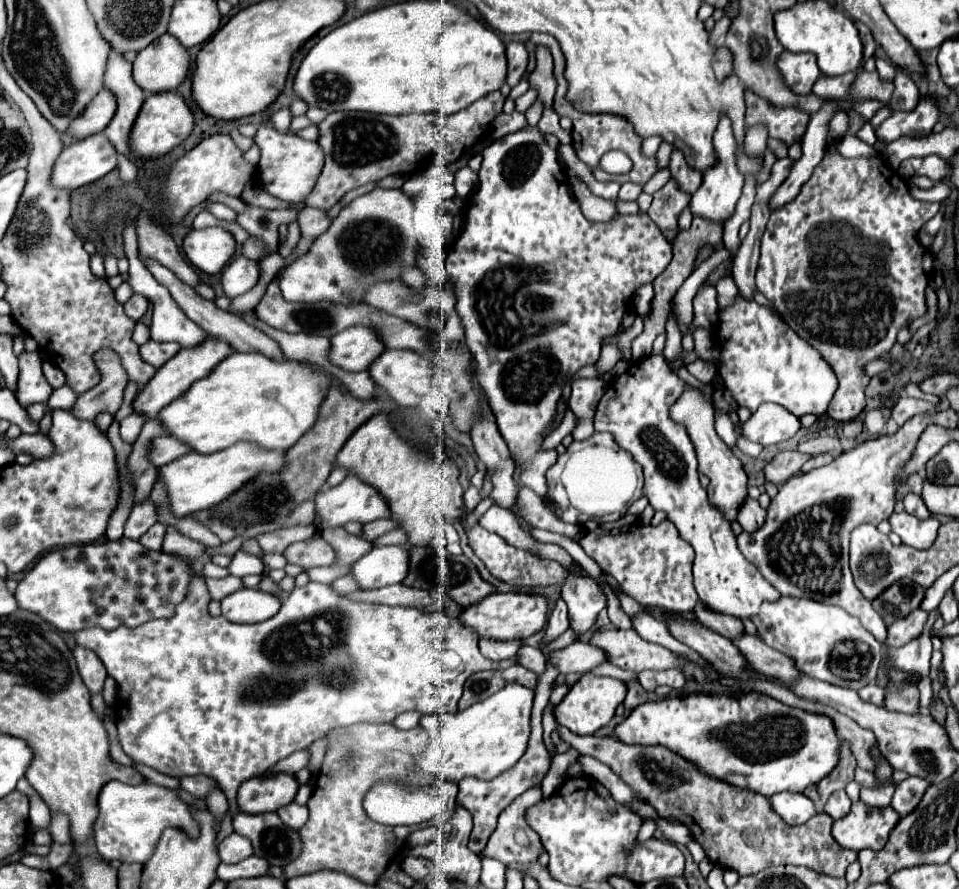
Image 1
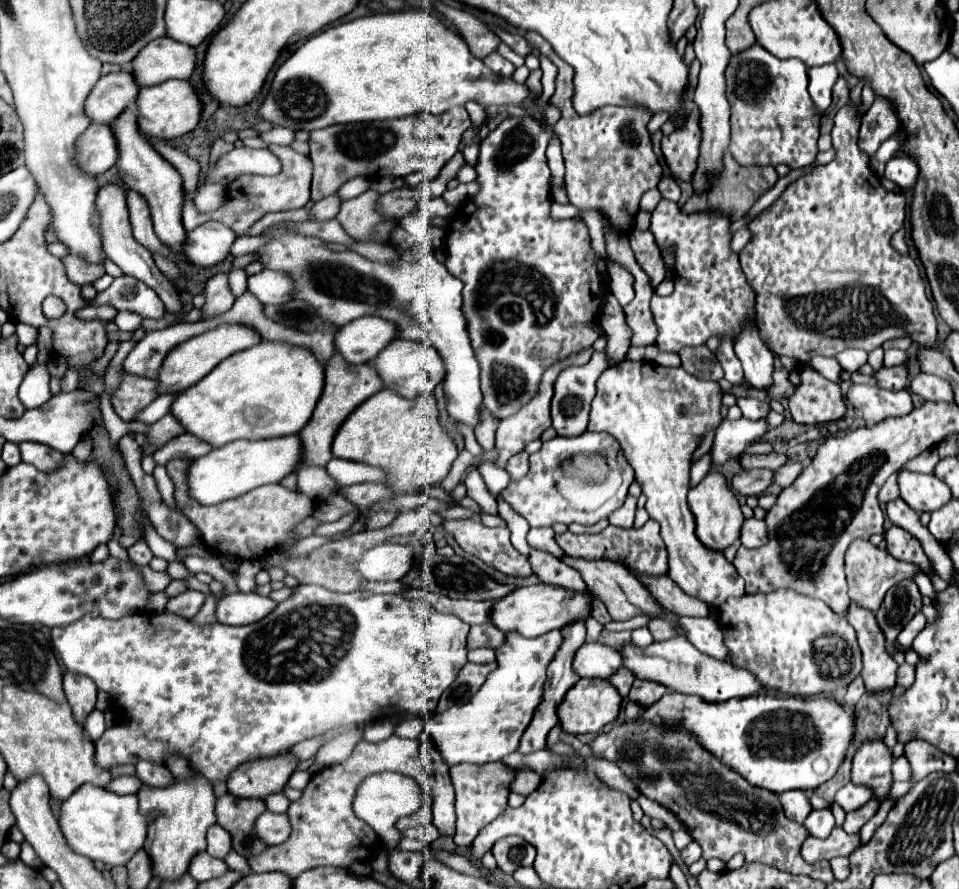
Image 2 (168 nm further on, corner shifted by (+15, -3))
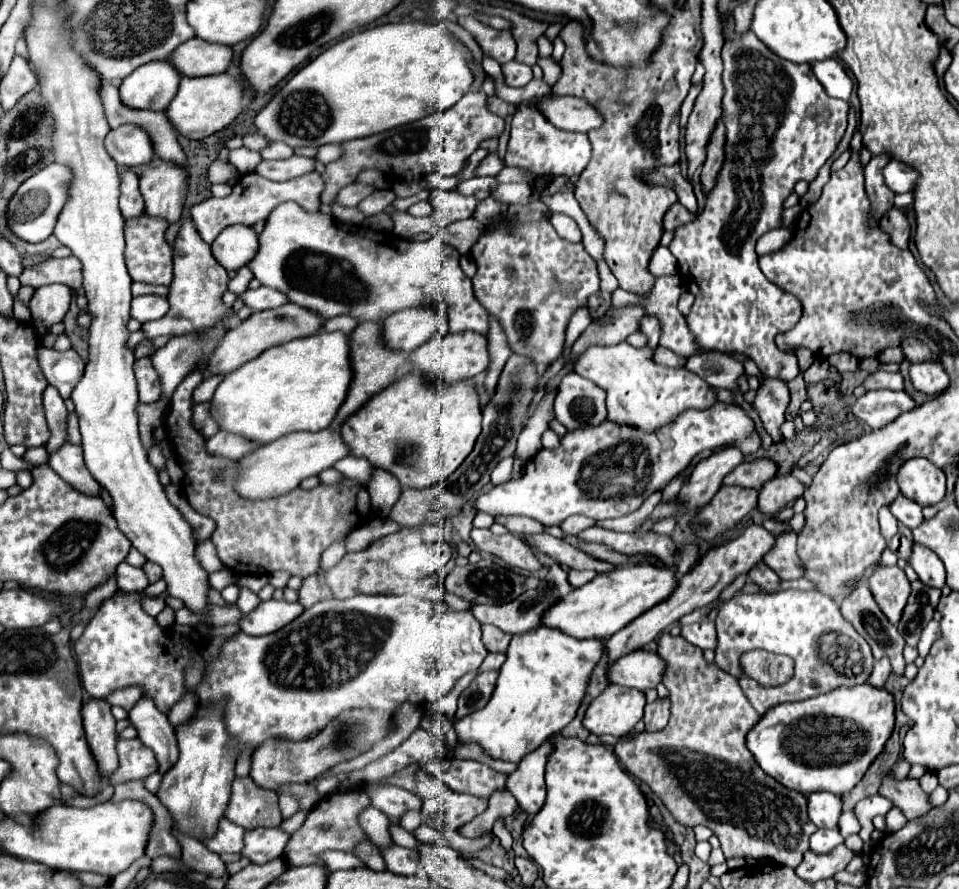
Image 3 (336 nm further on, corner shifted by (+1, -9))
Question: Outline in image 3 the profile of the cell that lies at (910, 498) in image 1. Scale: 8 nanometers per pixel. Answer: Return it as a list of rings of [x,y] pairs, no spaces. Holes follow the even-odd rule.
[[[898,496],[892,504],[890,504],[890,510],[892,514],[896,516],[898,522],[902,522],[906,528],[914,530],[918,528],[922,522],[924,522],[924,516],[922,516],[922,508],[918,504],[914,504],[910,498],[906,496]]]

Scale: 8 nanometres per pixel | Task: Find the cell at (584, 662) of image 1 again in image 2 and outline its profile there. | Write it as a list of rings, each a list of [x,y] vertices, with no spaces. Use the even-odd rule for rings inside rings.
[[[594,642],[584,644],[574,656],[574,670],[582,678],[610,678],[618,668],[622,668],[622,654],[618,648]]]

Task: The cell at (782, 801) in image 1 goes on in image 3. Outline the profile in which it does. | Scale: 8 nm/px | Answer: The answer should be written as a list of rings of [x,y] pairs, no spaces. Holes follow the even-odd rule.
[[[812,792],[808,796],[808,818],[818,828],[836,828],[840,814],[842,814],[840,796],[830,792]]]

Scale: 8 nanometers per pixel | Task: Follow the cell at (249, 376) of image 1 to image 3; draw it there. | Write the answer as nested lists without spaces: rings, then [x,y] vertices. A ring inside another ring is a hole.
[[[332,332],[330,336],[306,336],[274,346],[224,376],[210,400],[210,414],[218,422],[220,430],[234,432],[256,444],[268,444],[290,432],[320,432],[332,424],[340,404],[346,398],[350,380],[352,370],[348,362],[348,336],[342,336],[342,332]]]

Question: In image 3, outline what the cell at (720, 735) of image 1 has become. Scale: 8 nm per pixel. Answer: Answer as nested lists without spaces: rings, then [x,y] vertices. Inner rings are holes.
[[[862,684],[770,708],[750,728],[746,748],[768,776],[790,790],[800,794],[826,790],[844,796],[860,782],[868,766],[882,752],[892,728],[894,698],[886,690]]]

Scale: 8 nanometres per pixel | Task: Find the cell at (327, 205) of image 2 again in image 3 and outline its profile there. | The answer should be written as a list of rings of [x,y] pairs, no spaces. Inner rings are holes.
[[[354,182],[354,184],[348,184],[346,188],[342,188],[342,190],[338,192],[336,202],[338,202],[340,206],[356,206],[360,200],[364,200],[366,196],[370,196],[370,192],[374,192],[372,186],[364,186],[364,184]]]

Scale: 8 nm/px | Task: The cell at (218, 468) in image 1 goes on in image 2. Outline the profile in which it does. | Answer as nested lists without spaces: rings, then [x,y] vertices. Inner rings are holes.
[[[298,434],[266,440],[236,440],[226,446],[214,448],[210,454],[196,458],[188,470],[190,496],[200,504],[220,504],[224,500],[238,498],[258,486],[278,484],[290,472],[296,472],[302,464],[302,442]]]

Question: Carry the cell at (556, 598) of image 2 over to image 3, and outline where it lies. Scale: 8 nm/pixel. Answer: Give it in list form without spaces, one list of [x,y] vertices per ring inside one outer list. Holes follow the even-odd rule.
[[[616,568],[568,592],[562,600],[544,610],[540,624],[562,630],[572,638],[610,638],[614,632],[630,624],[630,620],[650,610],[654,604],[666,600],[666,596],[670,596],[670,592],[674,590],[674,584],[676,568]]]

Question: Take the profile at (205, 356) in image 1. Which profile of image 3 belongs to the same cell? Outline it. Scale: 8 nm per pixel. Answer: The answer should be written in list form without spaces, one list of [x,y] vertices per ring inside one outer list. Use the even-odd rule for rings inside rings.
[[[288,302],[282,308],[254,312],[250,318],[242,320],[240,324],[230,328],[230,332],[226,332],[226,336],[222,338],[222,342],[216,346],[214,354],[206,362],[204,372],[208,372],[210,376],[216,376],[216,374],[226,376],[226,374],[234,372],[236,368],[240,368],[242,364],[246,364],[248,360],[254,360],[256,356],[260,356],[264,350],[290,342],[290,340],[296,340],[296,338],[312,336],[314,332],[318,332],[320,326],[322,326],[322,320],[318,320],[318,316],[314,316],[314,312],[306,312],[306,308],[298,308],[292,302]]]

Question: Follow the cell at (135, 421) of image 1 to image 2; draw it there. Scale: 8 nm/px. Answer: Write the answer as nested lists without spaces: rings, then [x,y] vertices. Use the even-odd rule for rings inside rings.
[[[160,394],[160,396],[152,402],[152,406],[148,406],[148,408],[138,416],[138,420],[140,420],[140,422],[146,422],[146,424],[152,424],[152,422],[160,420],[166,412],[170,412],[170,406],[172,406],[174,398],[176,398],[176,394]]]

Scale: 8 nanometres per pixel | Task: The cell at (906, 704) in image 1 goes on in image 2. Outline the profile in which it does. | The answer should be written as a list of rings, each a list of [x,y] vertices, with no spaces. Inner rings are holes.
[[[850,602],[844,618],[856,630],[858,644],[862,650],[862,678],[870,692],[894,688],[898,664],[886,652],[886,638],[876,622],[876,614],[872,610],[864,610],[856,602]]]

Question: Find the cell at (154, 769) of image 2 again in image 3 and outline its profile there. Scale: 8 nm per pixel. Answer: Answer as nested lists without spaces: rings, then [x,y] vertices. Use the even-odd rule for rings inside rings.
[[[140,698],[128,712],[128,718],[136,726],[138,738],[144,746],[156,754],[158,772],[166,774],[178,760],[176,734],[168,722],[168,716],[162,714],[150,698]]]

